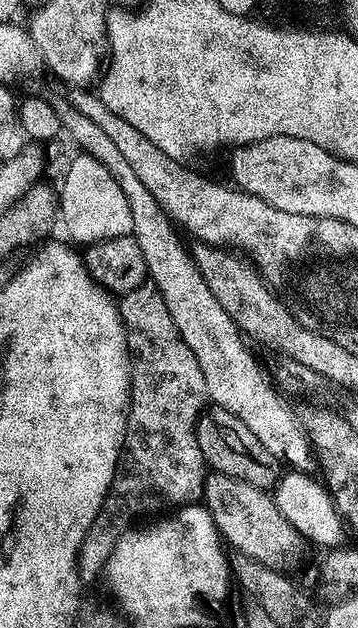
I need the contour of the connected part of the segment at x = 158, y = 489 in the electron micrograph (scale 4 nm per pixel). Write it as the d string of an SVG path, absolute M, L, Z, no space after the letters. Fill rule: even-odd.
M155 285L133 288L118 299L117 305L131 356L127 414L135 414L139 422L151 426L169 426L169 438L147 438L147 430L128 427L123 431L117 468L112 470L102 507L96 511L93 524L87 526L84 540L79 542L76 566L79 581L85 586L106 569L112 548L120 535L134 523L133 516L198 503L203 497L203 486L209 473L208 464L193 466L185 458L185 436L195 434L199 415L209 406L205 376L201 376L197 356L193 356L189 344L181 340L181 332L177 332L177 324L173 324L173 316L169 316L169 308L165 308L165 300ZM171 438L175 438L175 446L179 446L179 470L168 471L167 452ZM139 458L143 458L147 466L155 462L151 470L143 470L143 482L139 482L139 466L143 466ZM147 474L155 474L155 478L147 478Z

